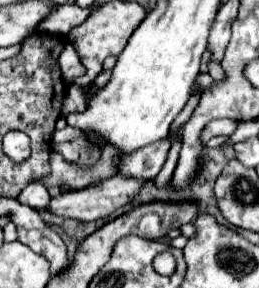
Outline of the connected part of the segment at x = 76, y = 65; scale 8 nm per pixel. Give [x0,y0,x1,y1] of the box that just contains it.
[59,43,85,81]

